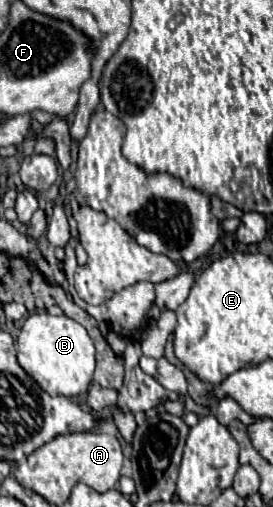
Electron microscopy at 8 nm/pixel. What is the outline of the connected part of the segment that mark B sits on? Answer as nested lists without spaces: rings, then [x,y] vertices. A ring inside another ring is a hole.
[[[33,313],[25,319],[17,337],[17,363],[51,397],[77,397],[87,393],[95,371],[95,347],[85,327],[69,317]]]

